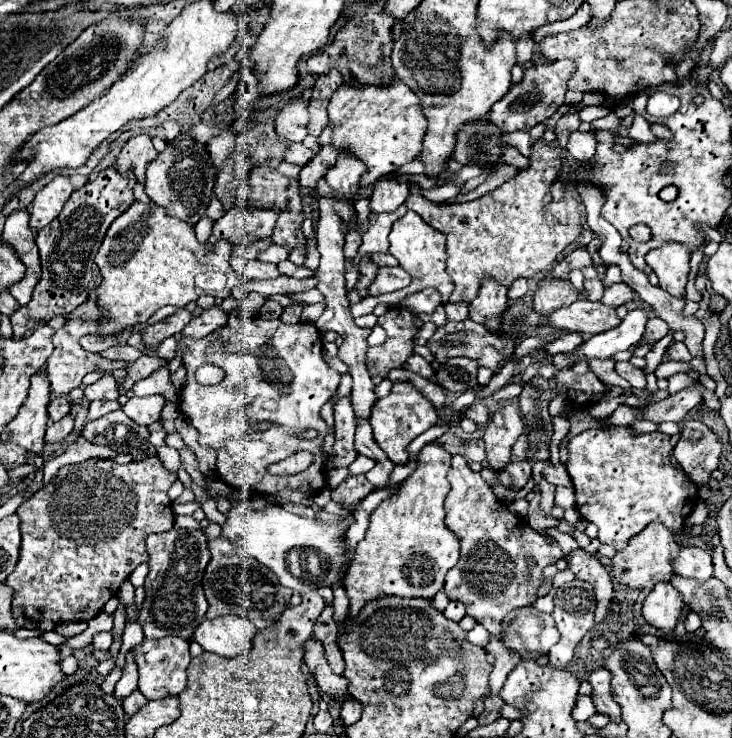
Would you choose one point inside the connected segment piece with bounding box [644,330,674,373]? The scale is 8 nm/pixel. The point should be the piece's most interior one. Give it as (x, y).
(653, 358)

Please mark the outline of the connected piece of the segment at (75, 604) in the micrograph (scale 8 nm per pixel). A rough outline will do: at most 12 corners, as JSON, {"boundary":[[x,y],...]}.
{"boundary":[[153,456],[63,466],[17,514],[5,584],[87,622],[173,528]]}

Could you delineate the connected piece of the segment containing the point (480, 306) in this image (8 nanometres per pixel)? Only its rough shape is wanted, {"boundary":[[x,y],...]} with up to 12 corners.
{"boundary":[[489,276],[469,304],[469,318],[501,332],[507,288]]}

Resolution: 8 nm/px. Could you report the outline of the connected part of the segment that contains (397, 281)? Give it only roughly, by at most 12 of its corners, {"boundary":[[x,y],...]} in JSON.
{"boundary":[[381,268],[367,288],[369,296],[411,284],[403,268]]}

